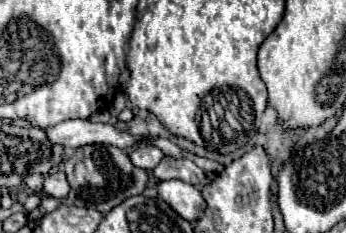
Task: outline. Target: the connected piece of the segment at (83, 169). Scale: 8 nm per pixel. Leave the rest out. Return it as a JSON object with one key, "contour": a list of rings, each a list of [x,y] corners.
{"contour":[[[111,145],[79,147],[63,165],[65,165],[67,181],[71,185],[67,203],[73,203],[77,207],[91,207],[103,215],[107,215],[113,207],[123,203],[125,199],[133,195],[141,195],[143,189],[147,187],[147,171],[137,169],[137,173],[131,173],[133,163],[129,161],[127,151],[111,147]]]}

